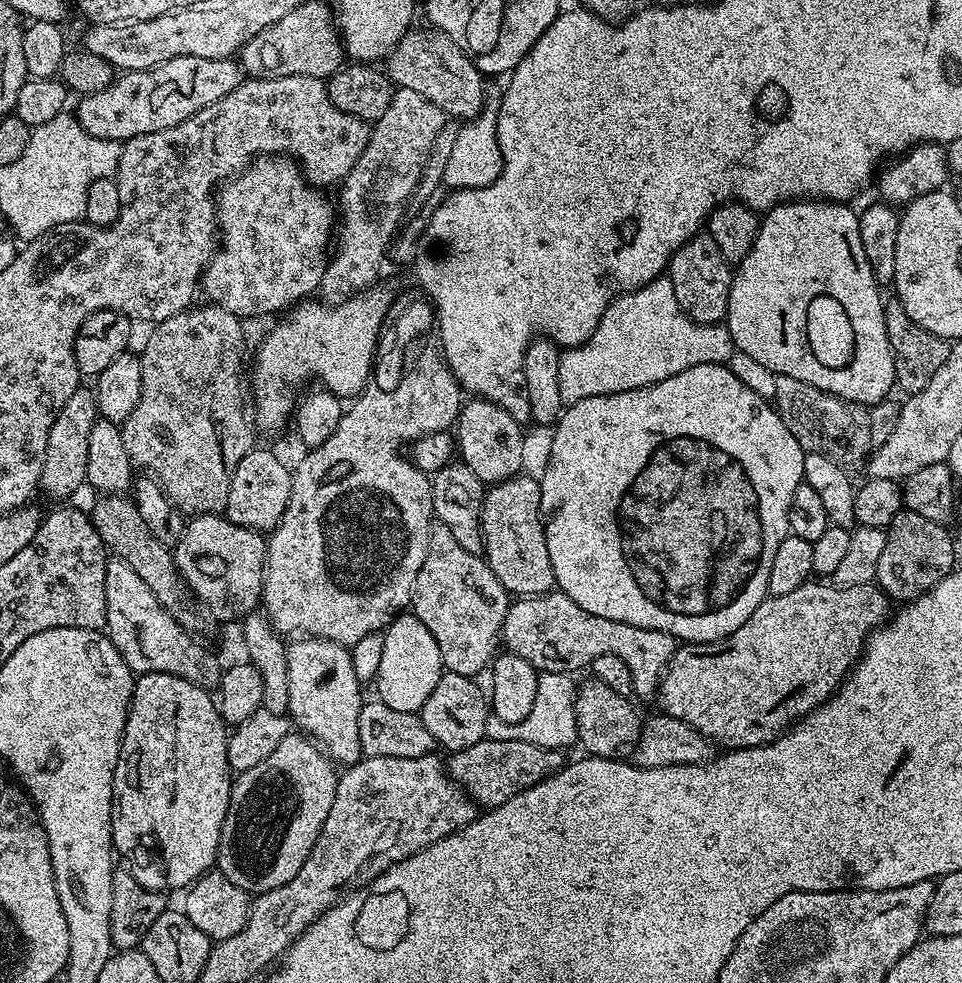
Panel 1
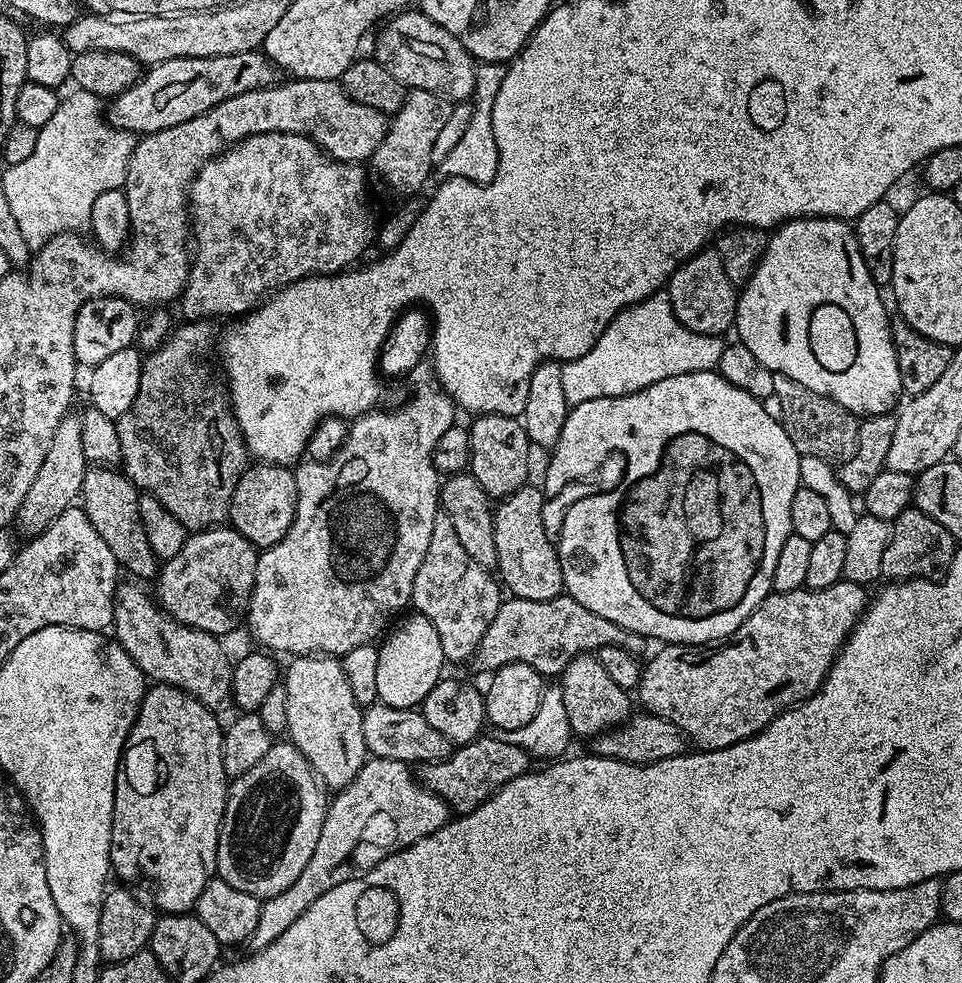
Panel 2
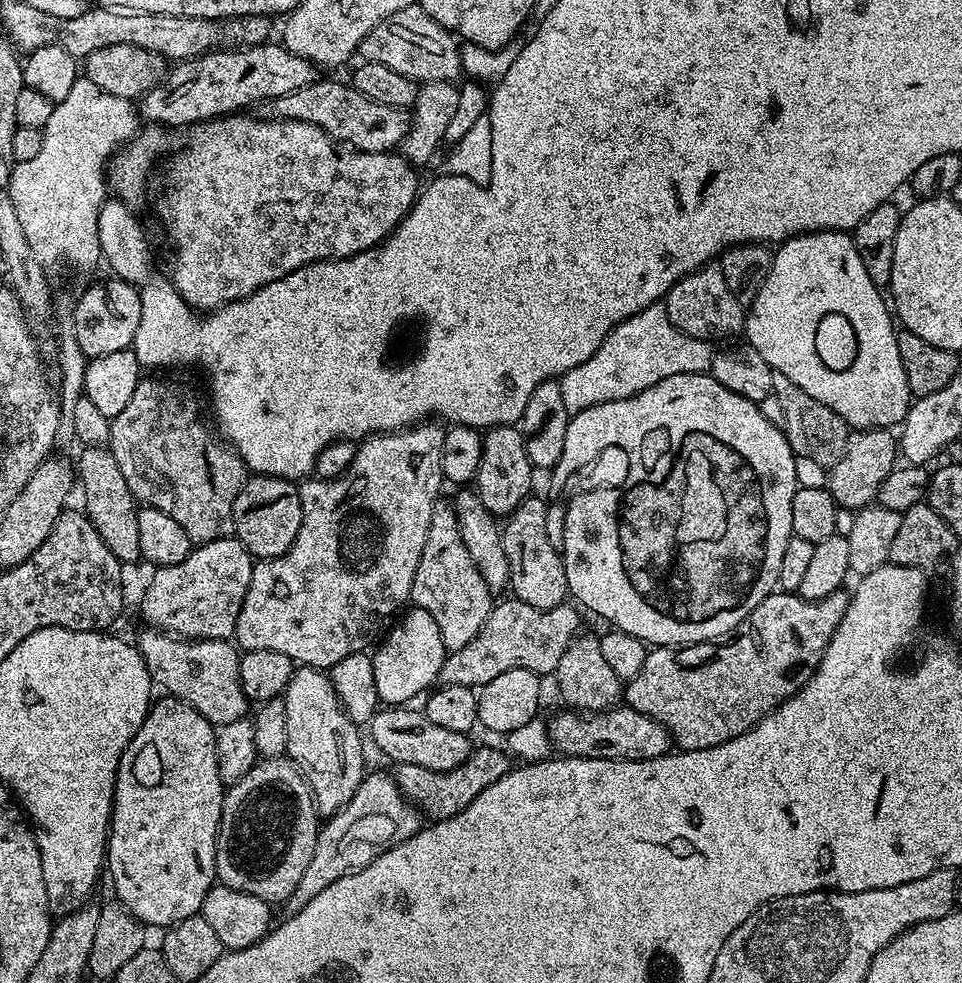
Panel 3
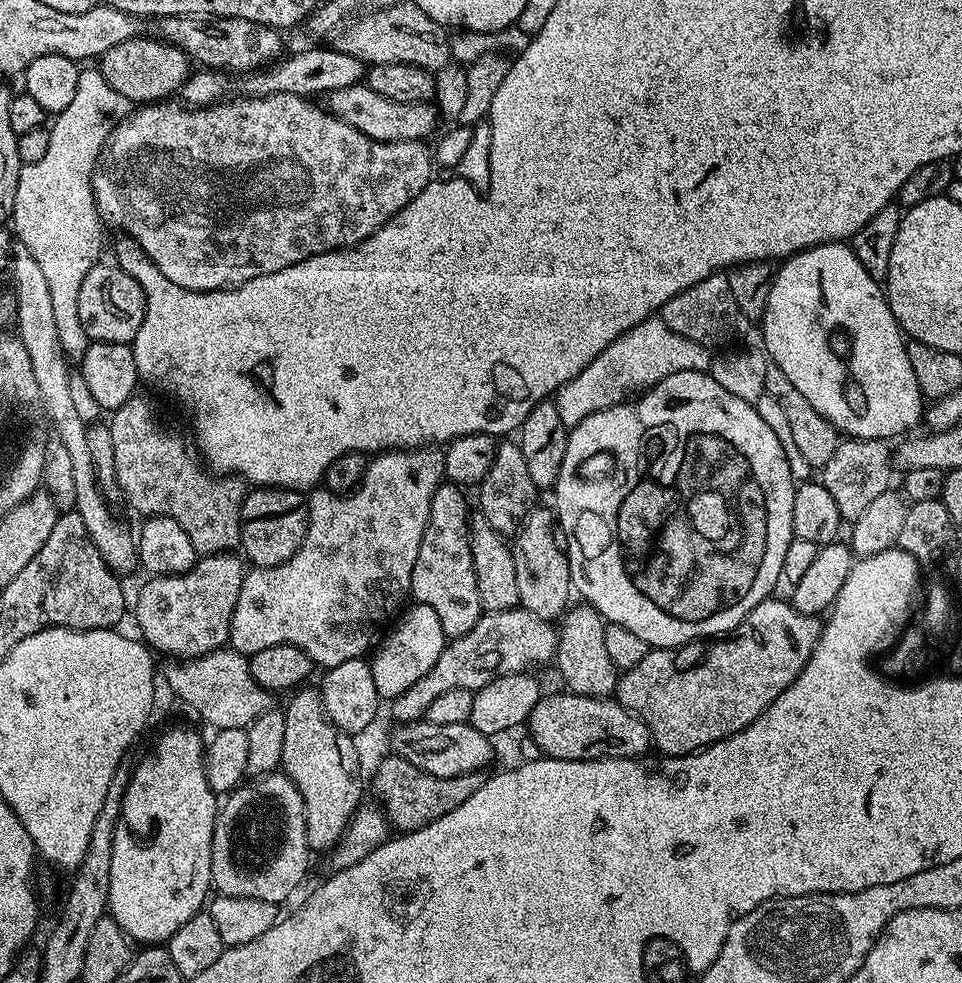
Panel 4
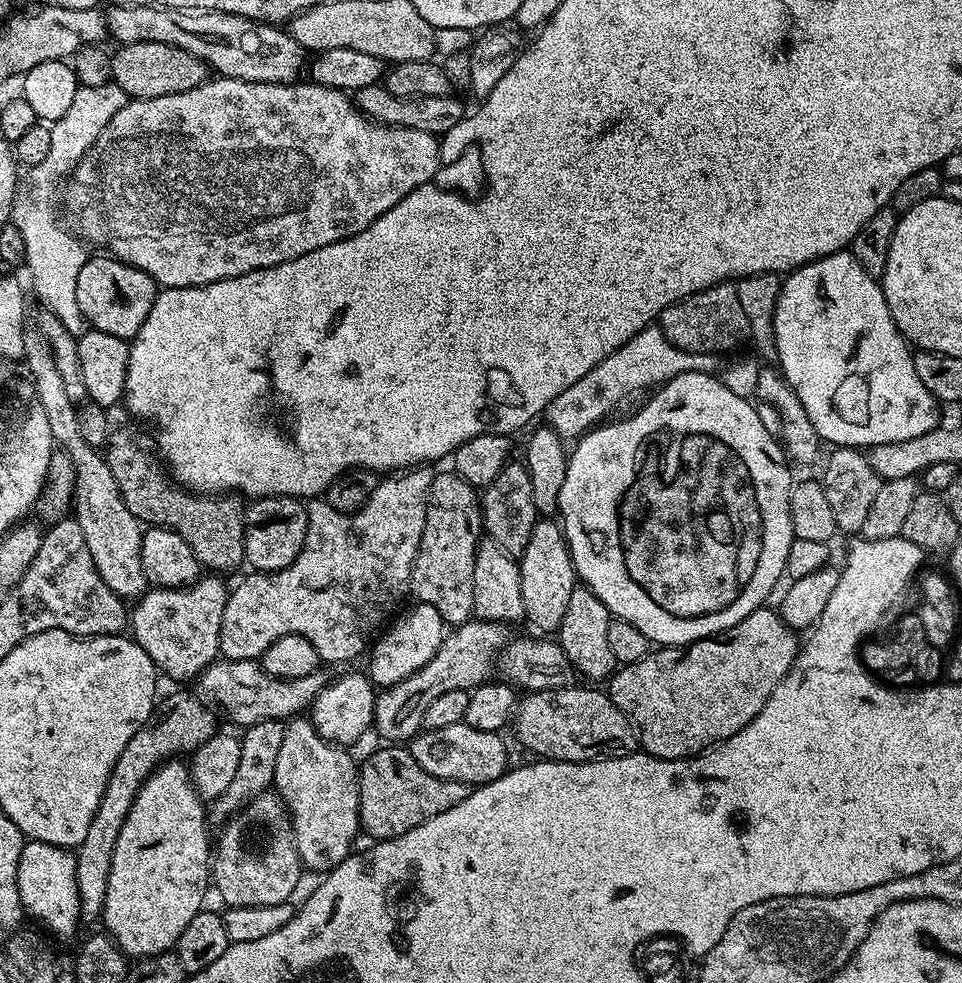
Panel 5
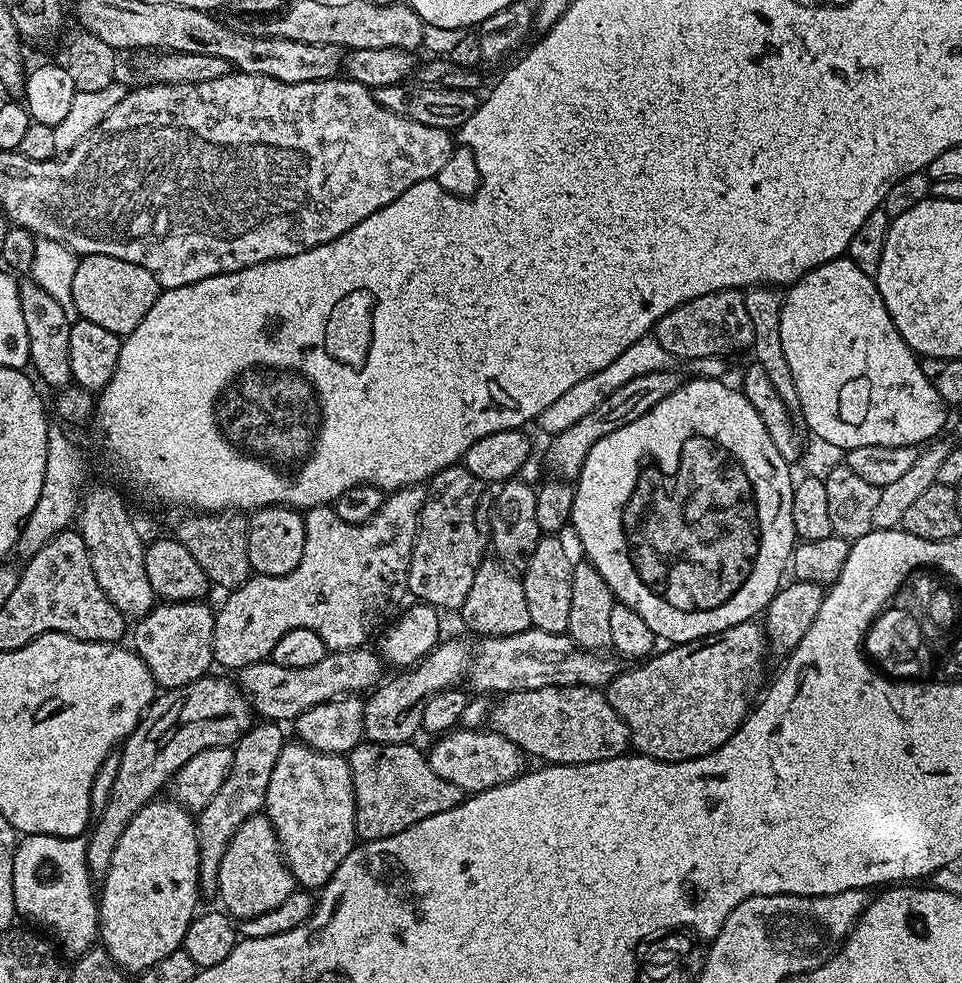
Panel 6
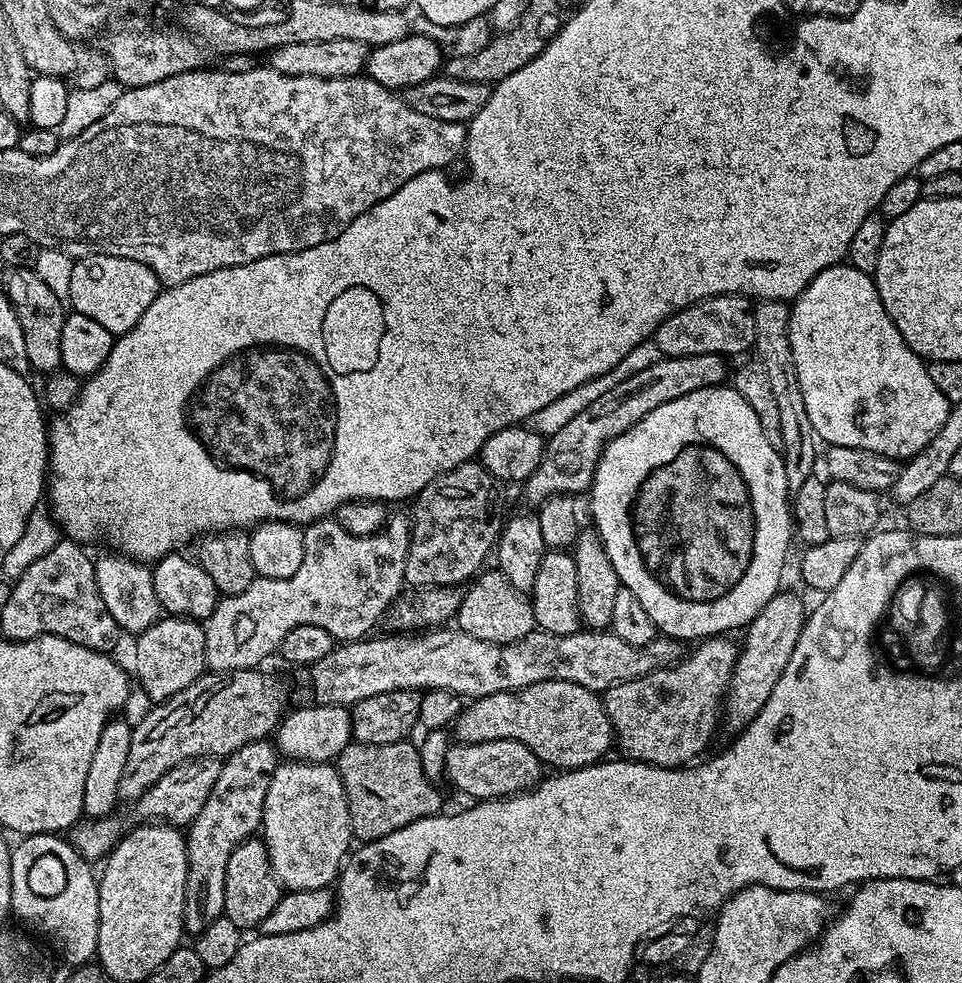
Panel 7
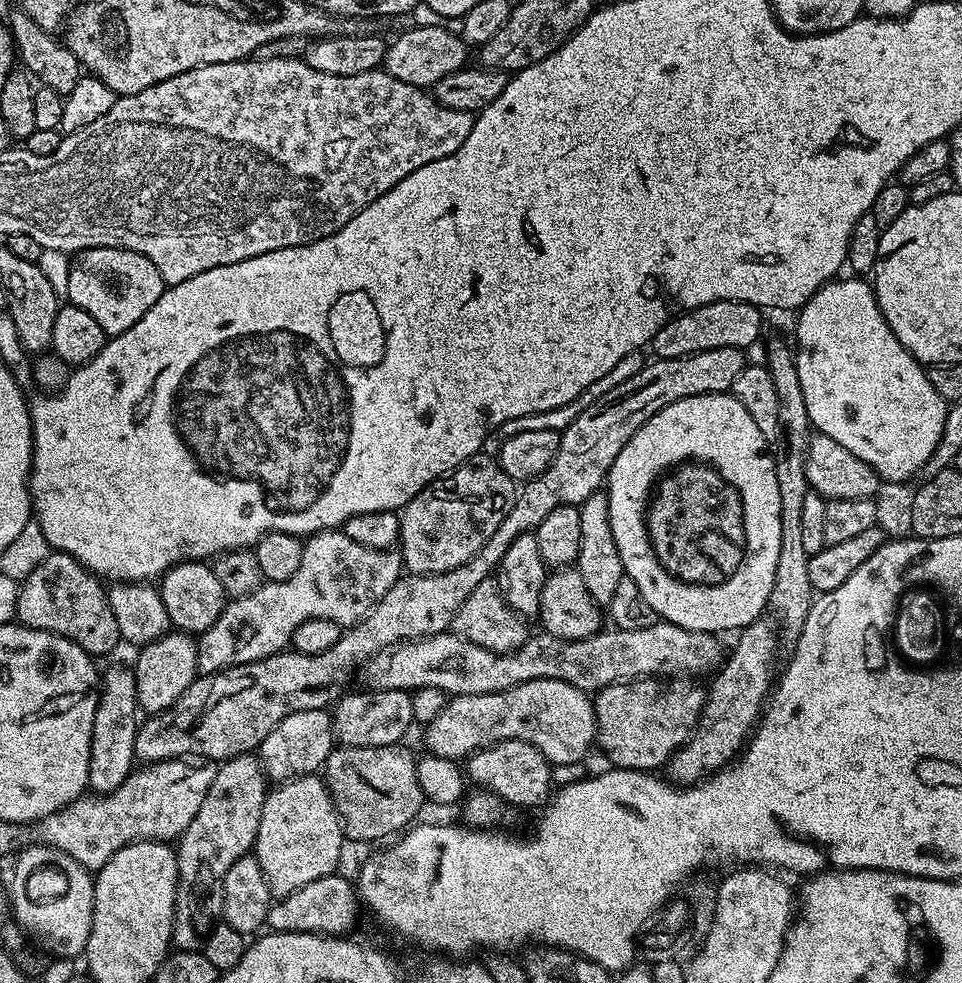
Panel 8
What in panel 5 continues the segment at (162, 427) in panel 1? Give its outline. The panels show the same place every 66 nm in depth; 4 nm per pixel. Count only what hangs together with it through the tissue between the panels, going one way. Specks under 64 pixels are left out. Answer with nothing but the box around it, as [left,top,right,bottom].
[106,431,244,574]

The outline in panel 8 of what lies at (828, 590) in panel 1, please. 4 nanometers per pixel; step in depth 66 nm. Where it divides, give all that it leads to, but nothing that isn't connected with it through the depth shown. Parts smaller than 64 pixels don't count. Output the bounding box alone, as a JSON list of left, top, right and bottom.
[592,678,706,773]

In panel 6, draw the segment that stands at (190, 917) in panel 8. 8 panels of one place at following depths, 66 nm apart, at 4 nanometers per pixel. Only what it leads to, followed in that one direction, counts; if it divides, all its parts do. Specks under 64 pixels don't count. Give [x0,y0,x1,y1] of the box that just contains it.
[195,722,286,894]

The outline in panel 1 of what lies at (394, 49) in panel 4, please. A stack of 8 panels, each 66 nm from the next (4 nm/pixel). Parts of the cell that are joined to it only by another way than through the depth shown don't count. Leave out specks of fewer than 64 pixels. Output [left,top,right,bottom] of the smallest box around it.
[387,30,486,122]

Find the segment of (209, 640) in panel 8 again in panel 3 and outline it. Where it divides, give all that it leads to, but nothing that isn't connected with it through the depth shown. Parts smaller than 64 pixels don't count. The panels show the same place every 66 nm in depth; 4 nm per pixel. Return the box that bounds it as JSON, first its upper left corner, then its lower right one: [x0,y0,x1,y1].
[234,422,446,670]

